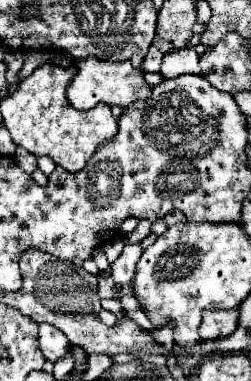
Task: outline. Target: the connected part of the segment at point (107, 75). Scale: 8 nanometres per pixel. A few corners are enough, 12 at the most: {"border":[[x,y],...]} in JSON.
{"border":[[95,56],[75,60],[67,100],[127,108],[151,96],[143,70]]}

